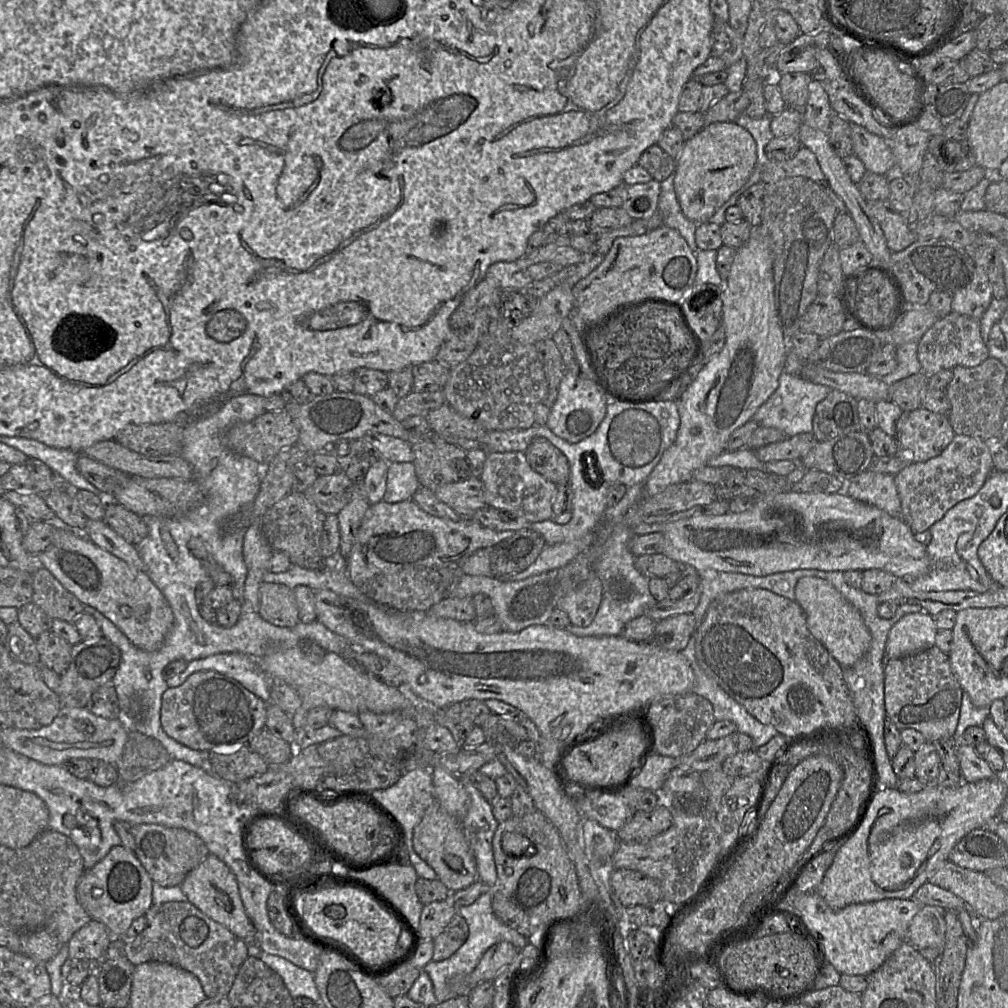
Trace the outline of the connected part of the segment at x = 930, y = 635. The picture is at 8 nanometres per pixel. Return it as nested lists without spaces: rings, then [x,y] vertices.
[[[928,613],[904,615],[890,629],[885,647],[887,660],[916,654],[935,646],[938,630],[935,618]]]

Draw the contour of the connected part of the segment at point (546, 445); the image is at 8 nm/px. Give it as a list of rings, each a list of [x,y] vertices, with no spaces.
[[[535,438],[525,453],[531,468],[545,479],[557,486],[570,485],[568,459],[549,440]]]

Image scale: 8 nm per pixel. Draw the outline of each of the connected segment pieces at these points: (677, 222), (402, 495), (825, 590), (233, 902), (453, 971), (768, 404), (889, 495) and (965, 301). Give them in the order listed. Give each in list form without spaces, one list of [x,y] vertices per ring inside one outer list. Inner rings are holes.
[[[674,177],[660,183],[661,193],[658,203],[658,211],[662,214],[663,225],[677,230],[686,240],[694,252],[698,251],[695,240],[695,232],[698,224],[687,219],[679,205],[674,189]]]
[[[413,462],[389,463],[386,490],[382,501],[398,503],[412,499],[420,488]]]
[[[810,576],[800,578],[795,586],[795,601],[805,612],[811,634],[843,668],[854,665],[867,652],[871,634],[861,613],[828,581]]]
[[[209,854],[186,875],[179,886],[186,896],[186,901],[193,904],[212,920],[223,925],[233,935],[243,939],[253,948],[253,951],[258,948],[257,931],[245,912],[236,877],[217,856]]]
[[[492,891],[483,893],[474,903],[456,908],[456,913],[462,916],[468,924],[468,938],[466,942],[448,959],[443,961],[430,961],[422,970],[425,971],[433,984],[437,1002],[444,1002],[452,998],[449,981],[454,976],[467,976],[480,962],[484,953],[493,945],[500,942],[511,943],[518,951],[527,944],[528,939],[516,930],[503,924],[492,909]]]
[[[783,371],[779,376],[777,389],[759,407],[751,420],[754,420],[761,427],[777,428],[784,433],[785,437],[811,433],[815,408],[819,402],[826,398],[831,390],[828,386],[812,383],[799,375]]]
[[[868,469],[846,482],[845,494],[892,517],[901,517],[901,503],[892,475]]]
[[[974,266],[970,281],[952,295],[952,312],[980,320],[993,298],[986,273]]]

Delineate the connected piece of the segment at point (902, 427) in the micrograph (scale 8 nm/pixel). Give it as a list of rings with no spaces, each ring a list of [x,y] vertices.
[[[925,408],[903,411],[896,423],[897,455],[906,464],[940,455],[955,437],[947,416]]]

